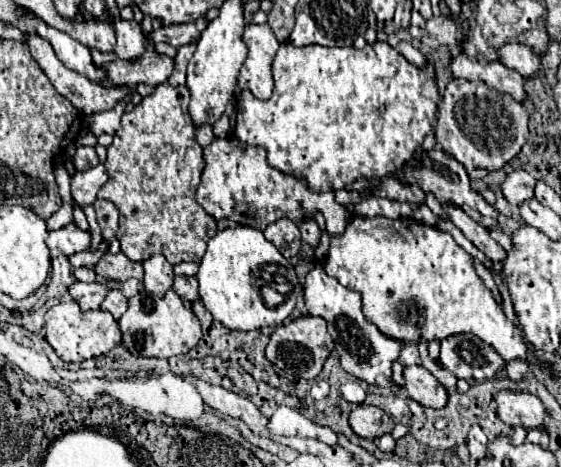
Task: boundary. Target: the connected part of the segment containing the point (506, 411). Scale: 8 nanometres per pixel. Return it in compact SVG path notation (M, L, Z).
M499 391L495 395L497 415L509 427L525 427L529 429L543 429L545 423L545 407L543 403L523 391Z

